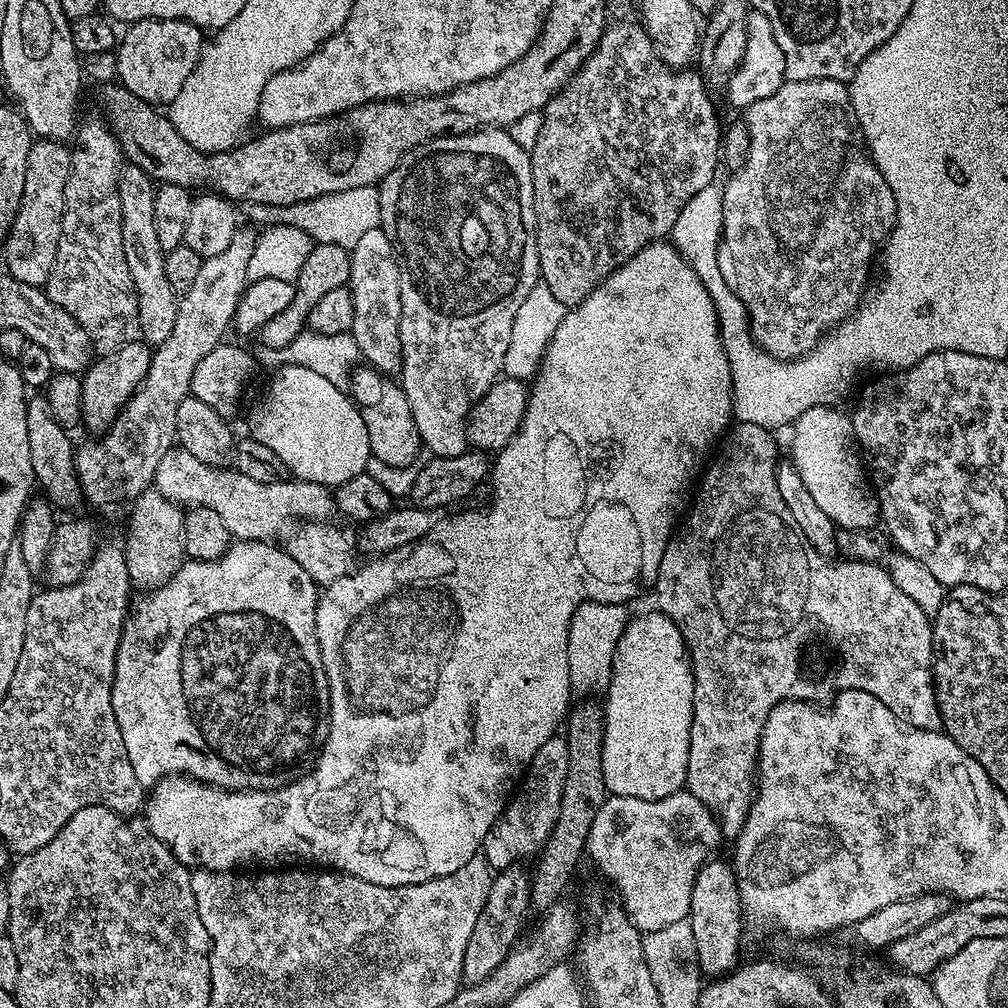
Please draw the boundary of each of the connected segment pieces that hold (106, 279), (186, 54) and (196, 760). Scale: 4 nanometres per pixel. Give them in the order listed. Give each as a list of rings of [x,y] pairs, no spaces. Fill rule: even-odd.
[[[103,119],[88,120],[79,125],[78,131],[75,133],[76,148],[71,149],[72,169],[68,175],[66,182],[66,194],[64,195],[64,213],[62,214],[62,234],[58,238],[58,254],[54,258],[54,266],[50,270],[50,278],[46,285],[46,291],[49,298],[58,306],[62,306],[62,310],[66,310],[66,314],[70,314],[70,318],[74,318],[78,322],[78,326],[82,326],[82,330],[86,330],[88,339],[95,351],[100,354],[117,352],[124,344],[131,344],[140,336],[140,323],[138,322],[138,294],[134,290],[134,278],[130,278],[130,266],[126,266],[126,254],[122,251],[122,210],[118,202],[118,190],[116,182],[120,179],[120,169],[122,167],[122,153],[120,144],[116,140],[116,135],[112,133],[111,128]]]
[[[137,20],[127,25],[128,33],[121,35],[115,49],[116,72],[119,83],[128,88],[138,98],[148,104],[167,106],[178,94],[182,94],[182,86],[186,86],[186,78],[196,69],[200,60],[200,51],[206,43],[205,33],[196,24],[185,20]]]
[[[237,539],[220,560],[188,560],[179,572],[174,573],[170,583],[137,595],[140,596],[137,600],[135,597],[120,635],[112,683],[112,705],[118,730],[122,730],[122,742],[126,742],[126,755],[130,758],[130,766],[134,766],[134,778],[138,778],[144,789],[155,788],[165,776],[187,776],[202,784],[226,788],[229,792],[270,790],[291,784],[315,768],[316,758],[328,737],[330,714],[330,686],[316,637],[318,585],[283,547],[275,548],[274,545],[267,540]]]

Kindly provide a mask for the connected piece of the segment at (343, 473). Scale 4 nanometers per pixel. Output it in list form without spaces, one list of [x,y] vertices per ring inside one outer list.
[[[286,365],[277,371],[268,393],[256,404],[248,424],[252,427],[250,436],[263,446],[268,446],[282,458],[289,473],[297,480],[308,480],[318,483],[329,490],[350,482],[358,474],[366,471],[368,459],[372,456],[370,438],[366,430],[366,422],[362,422],[362,414],[345,389],[334,386],[322,375],[316,374],[303,366]]]

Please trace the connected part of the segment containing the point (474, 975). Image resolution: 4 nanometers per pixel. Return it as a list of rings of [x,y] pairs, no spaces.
[[[512,865],[501,869],[492,879],[487,902],[482,908],[466,944],[463,976],[468,984],[484,981],[505,960],[521,937],[522,924],[530,912],[530,876],[523,867]]]

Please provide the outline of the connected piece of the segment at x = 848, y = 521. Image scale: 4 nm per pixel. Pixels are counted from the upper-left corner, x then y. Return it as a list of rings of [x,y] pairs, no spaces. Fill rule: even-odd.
[[[817,406],[806,410],[791,425],[792,456],[790,463],[801,475],[802,482],[810,490],[810,495],[816,501],[819,509],[827,514],[839,528],[875,529],[880,520],[880,503],[876,501],[876,493],[866,479],[865,465],[862,463],[861,453],[853,440],[852,418],[846,411],[839,412],[836,406]]]

